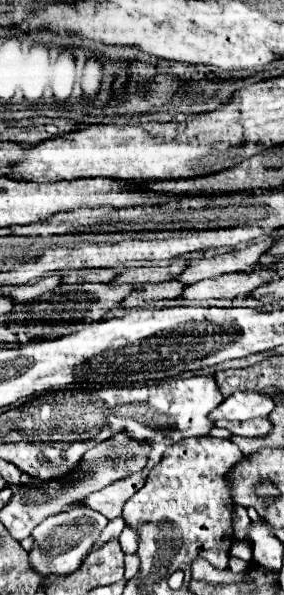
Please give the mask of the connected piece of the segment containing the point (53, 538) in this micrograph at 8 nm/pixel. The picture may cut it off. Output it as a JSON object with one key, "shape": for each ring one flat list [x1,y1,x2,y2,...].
{"shape":[[71,505,69,511,47,517,31,533,31,537,33,537,33,547,29,551,31,569,35,573,39,573,41,577,69,575,69,573,77,571,83,555,93,549,93,543,105,525,107,525,107,519,99,511,93,511,83,505]]}

